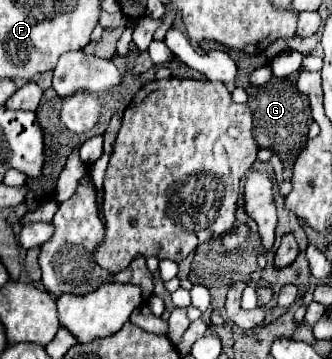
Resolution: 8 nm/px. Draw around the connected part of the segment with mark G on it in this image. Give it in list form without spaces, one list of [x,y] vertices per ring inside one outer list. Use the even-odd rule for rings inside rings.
[[[206,43],[206,49],[224,49],[228,51],[228,55],[236,61],[238,65],[238,73],[236,73],[236,85],[244,87],[248,93],[248,107],[252,109],[252,117],[254,117],[254,141],[260,149],[272,149],[284,165],[284,181],[290,181],[292,177],[292,165],[294,159],[298,157],[300,149],[304,147],[306,139],[308,139],[308,127],[312,123],[312,115],[310,115],[310,107],[308,103],[304,103],[302,95],[298,93],[298,89],[294,87],[294,83],[290,79],[278,79],[272,77],[264,87],[252,87],[250,85],[250,73],[260,67],[266,65],[266,59],[262,59],[262,53],[258,55],[246,55],[234,49],[228,49],[220,43]]]

